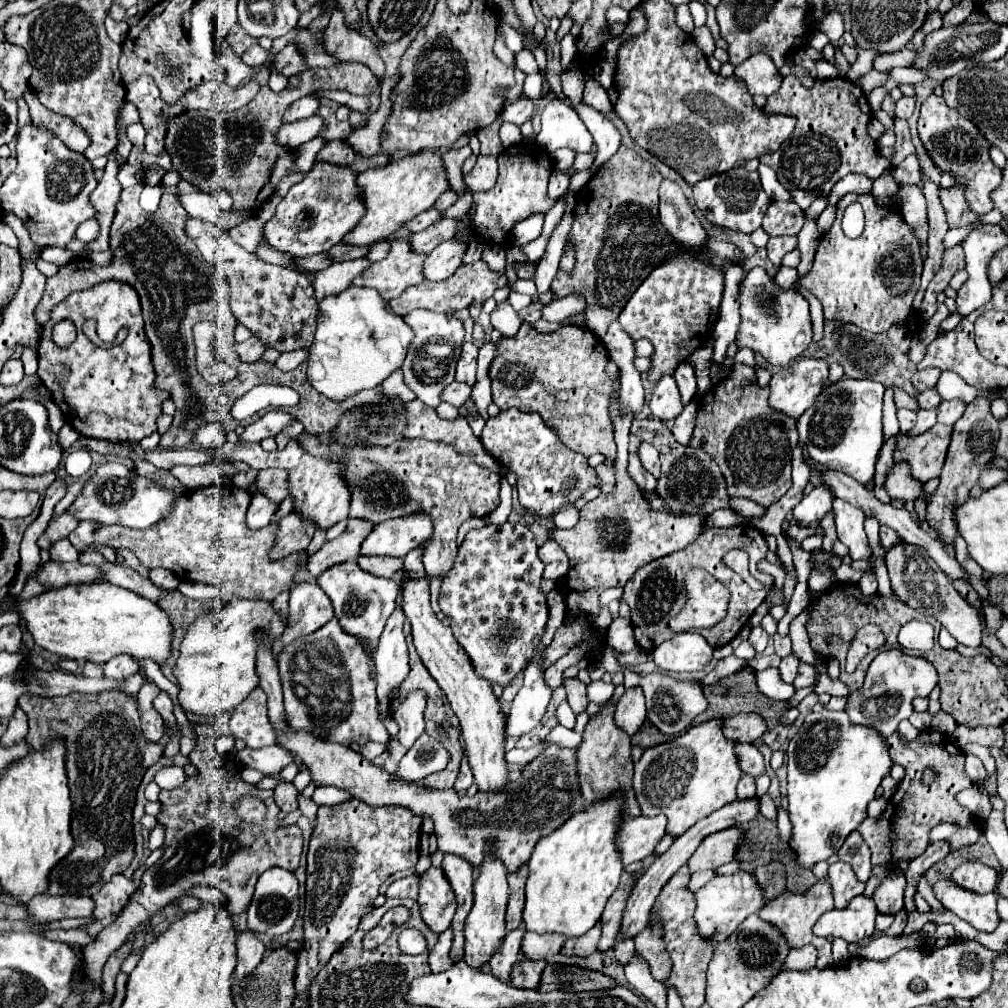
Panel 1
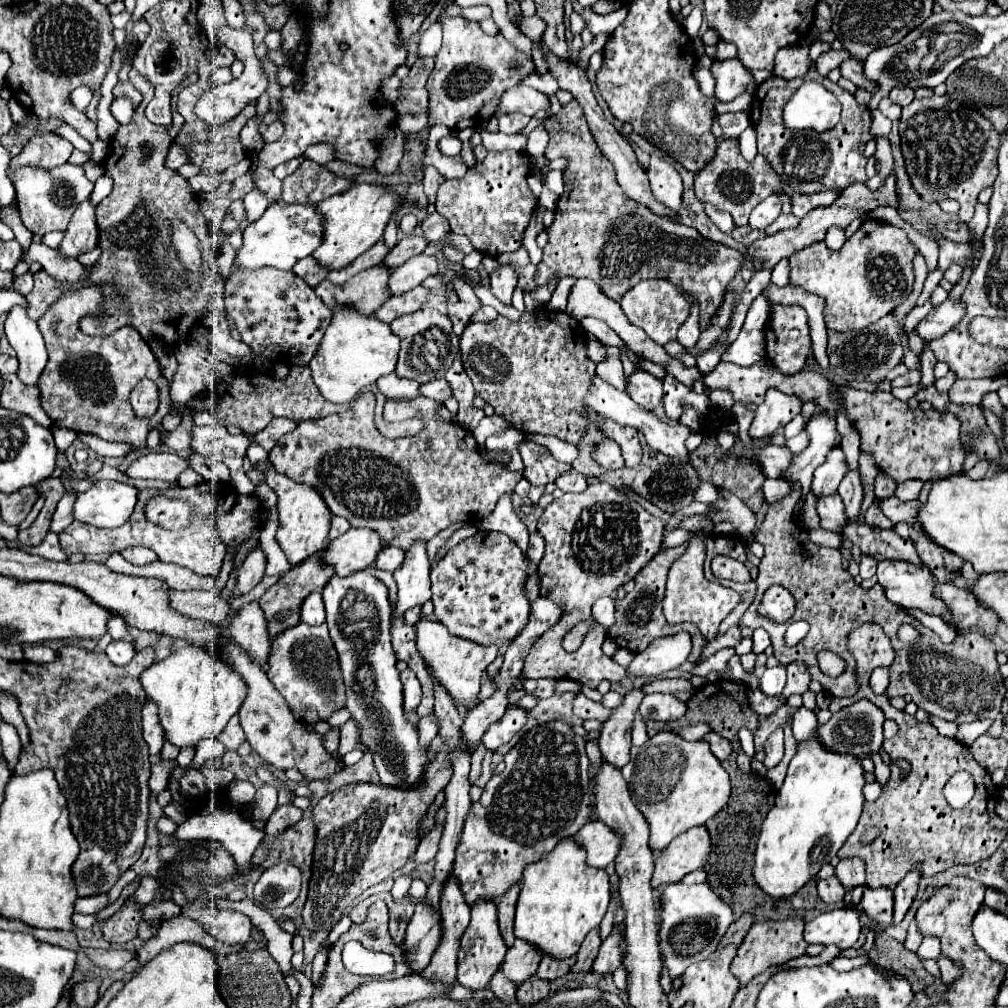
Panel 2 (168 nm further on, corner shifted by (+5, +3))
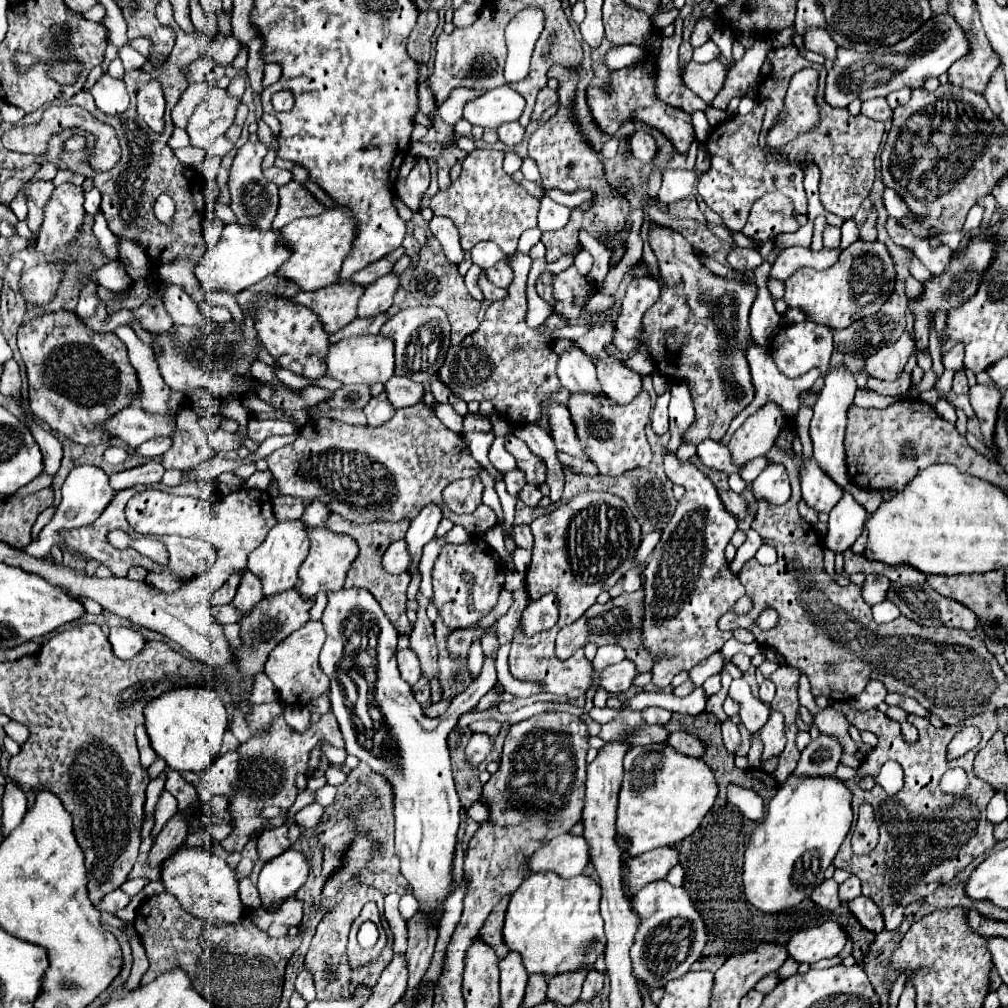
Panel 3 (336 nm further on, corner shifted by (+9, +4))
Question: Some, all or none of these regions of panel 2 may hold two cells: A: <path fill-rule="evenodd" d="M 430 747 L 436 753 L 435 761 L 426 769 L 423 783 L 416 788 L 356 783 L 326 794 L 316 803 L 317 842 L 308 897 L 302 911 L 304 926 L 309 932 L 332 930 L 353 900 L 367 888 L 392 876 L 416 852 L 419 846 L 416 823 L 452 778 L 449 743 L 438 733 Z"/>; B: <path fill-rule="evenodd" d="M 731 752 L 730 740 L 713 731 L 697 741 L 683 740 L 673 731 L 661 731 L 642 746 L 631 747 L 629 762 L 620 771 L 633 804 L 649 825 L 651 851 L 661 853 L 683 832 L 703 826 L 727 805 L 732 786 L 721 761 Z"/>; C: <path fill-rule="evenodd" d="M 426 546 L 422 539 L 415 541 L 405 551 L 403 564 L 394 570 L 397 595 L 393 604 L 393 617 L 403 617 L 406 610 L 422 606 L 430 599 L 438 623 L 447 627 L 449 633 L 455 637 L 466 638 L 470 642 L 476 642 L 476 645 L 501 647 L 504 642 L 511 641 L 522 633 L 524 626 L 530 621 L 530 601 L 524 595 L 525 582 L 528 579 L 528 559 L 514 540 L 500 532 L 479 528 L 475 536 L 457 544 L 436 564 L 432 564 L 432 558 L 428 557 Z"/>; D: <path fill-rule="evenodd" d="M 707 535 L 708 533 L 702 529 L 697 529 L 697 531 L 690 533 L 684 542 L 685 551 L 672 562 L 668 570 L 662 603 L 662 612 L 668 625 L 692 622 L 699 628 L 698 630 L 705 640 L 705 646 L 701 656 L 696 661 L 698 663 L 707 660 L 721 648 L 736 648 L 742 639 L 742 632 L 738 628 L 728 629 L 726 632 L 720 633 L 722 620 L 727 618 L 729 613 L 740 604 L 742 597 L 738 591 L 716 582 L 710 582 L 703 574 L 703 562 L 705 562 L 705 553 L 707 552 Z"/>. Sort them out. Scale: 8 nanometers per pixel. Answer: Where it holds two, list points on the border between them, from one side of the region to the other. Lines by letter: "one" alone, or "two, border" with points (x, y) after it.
A: one
B: two, border (701, 740), (708, 744), (710, 751), (720, 761)
C: two, border (432, 564), (429, 570), (430, 599)
D: one

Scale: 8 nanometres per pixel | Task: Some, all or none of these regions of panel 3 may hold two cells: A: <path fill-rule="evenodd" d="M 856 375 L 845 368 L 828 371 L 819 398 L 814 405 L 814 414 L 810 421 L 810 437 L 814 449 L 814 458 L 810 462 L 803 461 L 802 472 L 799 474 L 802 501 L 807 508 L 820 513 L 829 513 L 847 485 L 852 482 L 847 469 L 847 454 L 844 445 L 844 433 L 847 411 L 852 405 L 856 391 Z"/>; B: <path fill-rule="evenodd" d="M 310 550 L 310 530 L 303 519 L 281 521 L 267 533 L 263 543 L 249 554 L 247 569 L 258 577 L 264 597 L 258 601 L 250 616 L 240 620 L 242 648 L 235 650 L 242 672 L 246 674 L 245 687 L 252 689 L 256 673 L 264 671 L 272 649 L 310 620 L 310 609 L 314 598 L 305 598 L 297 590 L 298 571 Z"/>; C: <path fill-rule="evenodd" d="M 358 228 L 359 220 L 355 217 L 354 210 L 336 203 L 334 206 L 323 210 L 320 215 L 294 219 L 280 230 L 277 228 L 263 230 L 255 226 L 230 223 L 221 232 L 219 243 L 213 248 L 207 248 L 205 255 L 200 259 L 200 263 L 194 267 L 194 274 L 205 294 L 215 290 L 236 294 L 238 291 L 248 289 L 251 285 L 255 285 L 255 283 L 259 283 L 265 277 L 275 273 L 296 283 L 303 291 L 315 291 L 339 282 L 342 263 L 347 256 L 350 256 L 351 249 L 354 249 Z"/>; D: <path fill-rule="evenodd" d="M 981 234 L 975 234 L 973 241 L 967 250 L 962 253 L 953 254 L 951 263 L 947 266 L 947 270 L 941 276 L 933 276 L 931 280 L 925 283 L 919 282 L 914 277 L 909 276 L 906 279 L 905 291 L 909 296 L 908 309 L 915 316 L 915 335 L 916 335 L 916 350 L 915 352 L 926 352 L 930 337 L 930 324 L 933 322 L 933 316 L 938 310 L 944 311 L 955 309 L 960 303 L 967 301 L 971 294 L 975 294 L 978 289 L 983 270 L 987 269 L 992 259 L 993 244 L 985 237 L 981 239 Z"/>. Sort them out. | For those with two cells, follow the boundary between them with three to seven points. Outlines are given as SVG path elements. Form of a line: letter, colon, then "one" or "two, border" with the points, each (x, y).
A: two, border (814, 458), (818, 466), (836, 484), (844, 489)
B: two, border (296, 586), (280, 592), (264, 596)
C: two, border (280, 230), (281, 239), (293, 252), (278, 269), (278, 273)
D: two, border (924, 283), (922, 295), (919, 298), (909, 300)

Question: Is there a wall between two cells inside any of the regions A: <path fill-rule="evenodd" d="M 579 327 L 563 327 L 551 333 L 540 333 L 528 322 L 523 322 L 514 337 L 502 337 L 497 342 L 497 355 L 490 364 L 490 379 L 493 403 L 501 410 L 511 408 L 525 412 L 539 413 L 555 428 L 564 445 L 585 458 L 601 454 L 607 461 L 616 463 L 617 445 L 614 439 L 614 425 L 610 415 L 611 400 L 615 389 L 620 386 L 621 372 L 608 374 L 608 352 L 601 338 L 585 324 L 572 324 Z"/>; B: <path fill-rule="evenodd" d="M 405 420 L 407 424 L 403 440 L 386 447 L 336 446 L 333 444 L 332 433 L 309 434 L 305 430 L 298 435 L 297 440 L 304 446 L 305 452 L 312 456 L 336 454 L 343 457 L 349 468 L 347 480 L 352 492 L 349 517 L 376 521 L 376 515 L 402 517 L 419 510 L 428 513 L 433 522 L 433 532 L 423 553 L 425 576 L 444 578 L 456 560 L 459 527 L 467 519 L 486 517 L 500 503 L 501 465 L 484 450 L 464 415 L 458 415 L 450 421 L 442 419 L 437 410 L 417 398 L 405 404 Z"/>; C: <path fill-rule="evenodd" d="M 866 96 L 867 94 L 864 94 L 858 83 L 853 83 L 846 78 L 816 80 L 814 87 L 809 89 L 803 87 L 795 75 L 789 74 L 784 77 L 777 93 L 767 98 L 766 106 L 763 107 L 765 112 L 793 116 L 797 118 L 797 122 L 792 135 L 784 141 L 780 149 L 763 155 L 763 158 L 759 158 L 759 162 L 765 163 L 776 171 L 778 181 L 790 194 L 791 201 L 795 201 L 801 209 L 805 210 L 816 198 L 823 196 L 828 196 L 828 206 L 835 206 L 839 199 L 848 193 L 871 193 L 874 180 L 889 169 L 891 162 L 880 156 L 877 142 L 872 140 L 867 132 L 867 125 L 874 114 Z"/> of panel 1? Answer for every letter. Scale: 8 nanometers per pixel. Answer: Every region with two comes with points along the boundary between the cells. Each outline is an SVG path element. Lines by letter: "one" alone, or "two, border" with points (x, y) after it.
A: one
B: two, border (403, 438), (418, 437), (443, 441), (500, 475)
C: two, border (873, 180), (859, 172), (849, 172), (829, 191), (828, 196)

